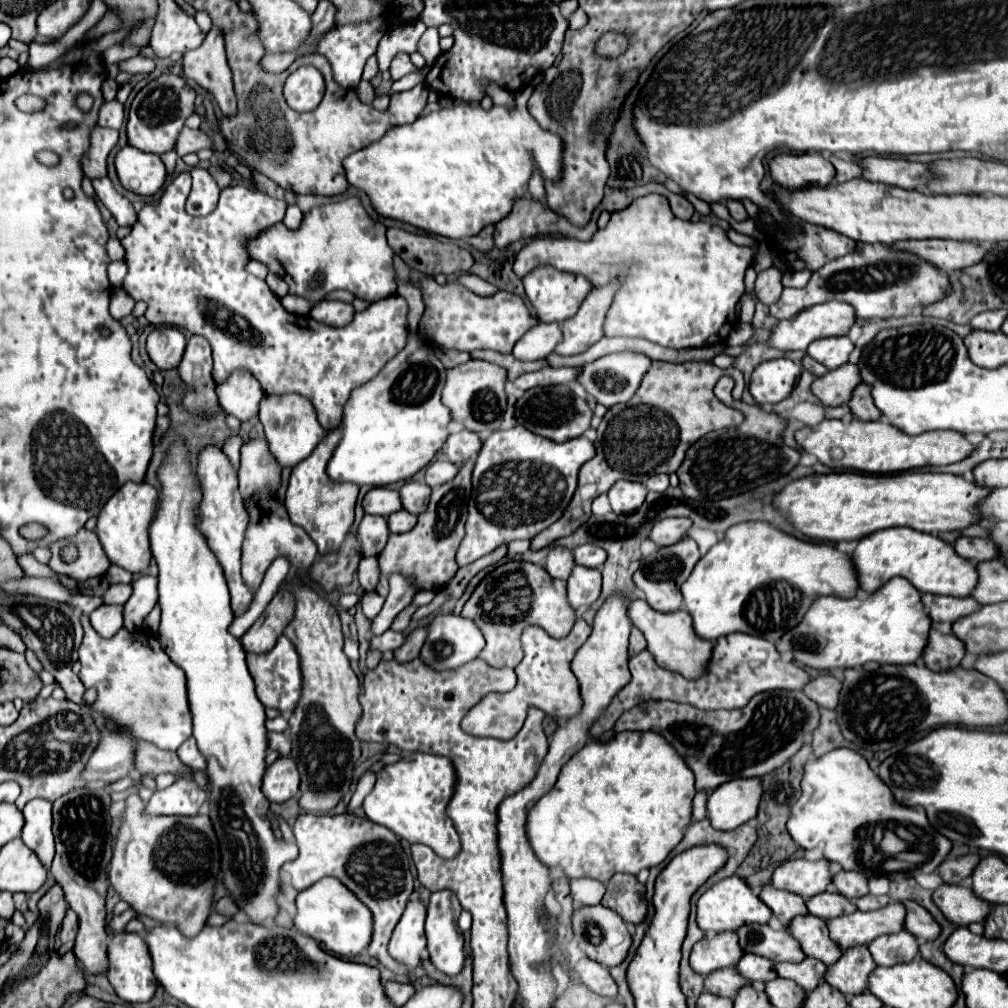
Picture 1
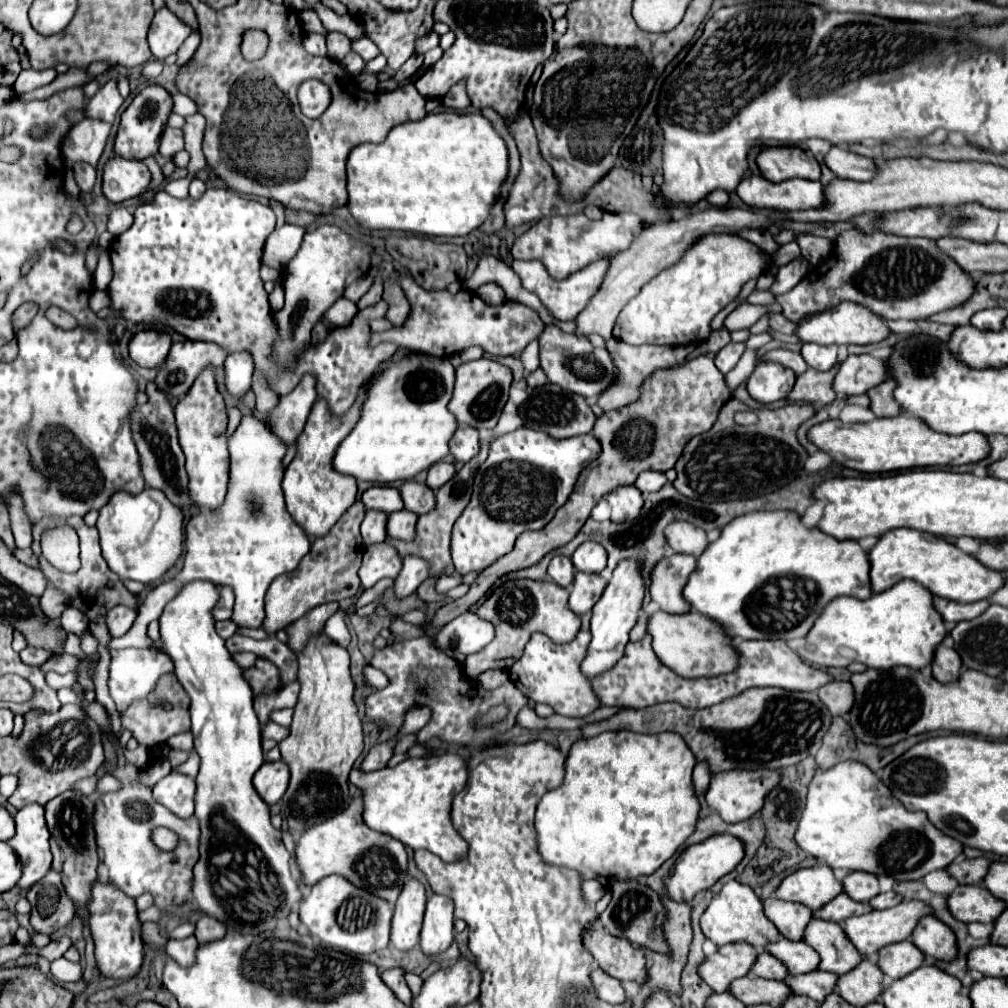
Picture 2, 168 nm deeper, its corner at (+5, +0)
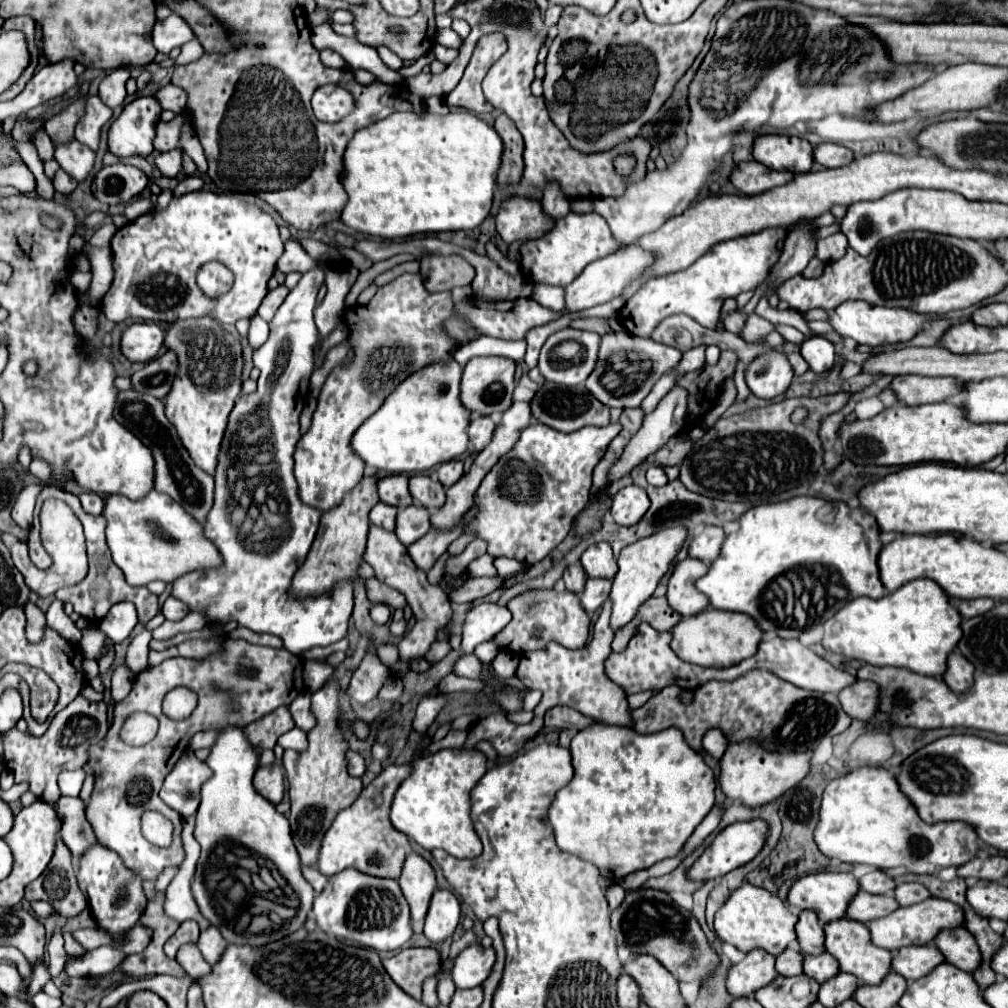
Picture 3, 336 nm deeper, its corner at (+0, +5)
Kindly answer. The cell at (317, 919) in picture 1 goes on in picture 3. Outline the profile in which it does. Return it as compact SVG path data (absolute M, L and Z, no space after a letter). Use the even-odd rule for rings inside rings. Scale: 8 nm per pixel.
M344 869L332 877L324 891L314 899L314 915L324 933L354 941L362 947L372 947L376 951L394 951L402 947L414 933L410 925L410 909L398 881L372 877L360 873L358 869ZM352 901L354 909L350 909Z

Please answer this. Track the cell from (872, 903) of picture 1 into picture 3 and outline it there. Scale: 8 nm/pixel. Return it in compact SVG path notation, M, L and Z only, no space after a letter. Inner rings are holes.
M902 883L894 889L894 897L898 899L900 905L914 905L924 899L930 899L932 893L920 883Z

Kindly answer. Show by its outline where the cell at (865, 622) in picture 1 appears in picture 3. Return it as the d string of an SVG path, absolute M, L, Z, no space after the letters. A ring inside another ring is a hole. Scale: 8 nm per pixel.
M916 579L882 599L858 597L824 623L824 647L846 659L866 661L876 667L906 667L918 675L942 675L948 655L956 649L962 617L950 605L944 589L930 579Z

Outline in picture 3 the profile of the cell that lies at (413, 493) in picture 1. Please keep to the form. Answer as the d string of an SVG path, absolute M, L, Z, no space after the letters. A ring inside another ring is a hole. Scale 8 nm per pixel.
M428 475L410 477L410 493L414 497L414 503L428 507L428 509L438 509L446 503L444 487L440 485L440 481L436 481Z

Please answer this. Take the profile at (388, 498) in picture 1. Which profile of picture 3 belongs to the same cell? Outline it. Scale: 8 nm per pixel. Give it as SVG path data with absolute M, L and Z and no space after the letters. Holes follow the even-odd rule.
M388 475L378 481L378 495L380 501L394 507L412 505L412 495L408 491L408 477L406 475Z

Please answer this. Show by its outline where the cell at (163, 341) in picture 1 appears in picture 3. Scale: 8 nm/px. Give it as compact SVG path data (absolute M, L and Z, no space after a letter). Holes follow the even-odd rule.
M134 323L120 339L120 353L132 363L148 363L164 345L164 331L156 323Z

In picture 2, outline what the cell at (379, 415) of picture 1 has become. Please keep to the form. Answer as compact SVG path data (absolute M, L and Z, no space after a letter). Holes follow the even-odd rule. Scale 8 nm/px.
M409 352L377 372L365 390L361 416L355 428L339 444L333 468L355 480L389 484L409 480L449 454L449 440L457 428L447 410L455 380L449 358Z

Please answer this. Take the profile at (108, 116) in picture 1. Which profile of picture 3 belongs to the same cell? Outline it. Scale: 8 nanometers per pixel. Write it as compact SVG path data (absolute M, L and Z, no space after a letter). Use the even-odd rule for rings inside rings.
M118 67L114 71L110 71L102 81L100 81L100 99L108 105L108 107L118 107L124 103L126 99L126 87L124 83L130 77L130 69L126 67Z

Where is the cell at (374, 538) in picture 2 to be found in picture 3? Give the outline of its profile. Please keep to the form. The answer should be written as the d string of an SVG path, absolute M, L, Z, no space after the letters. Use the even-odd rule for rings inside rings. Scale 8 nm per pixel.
M378 503L372 511L370 511L370 521L378 527L384 527L386 531L394 531L396 527L396 507L390 507L386 503Z

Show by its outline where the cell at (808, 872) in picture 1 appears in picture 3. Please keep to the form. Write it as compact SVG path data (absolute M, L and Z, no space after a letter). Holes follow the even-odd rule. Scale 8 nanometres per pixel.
M822 871L798 879L788 893L788 901L800 911L814 911L826 925L846 917L846 909L858 891L860 883L852 873Z

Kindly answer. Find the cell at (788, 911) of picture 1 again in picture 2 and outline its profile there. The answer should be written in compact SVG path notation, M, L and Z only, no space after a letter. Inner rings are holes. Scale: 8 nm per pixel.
M769 896L765 900L765 916L777 926L779 934L787 936L789 940L799 940L813 912L799 902L785 902L777 896Z

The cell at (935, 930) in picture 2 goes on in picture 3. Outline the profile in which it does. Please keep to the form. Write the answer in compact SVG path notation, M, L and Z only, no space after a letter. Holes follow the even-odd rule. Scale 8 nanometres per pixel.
M958 927L956 931L940 931L938 937L934 939L934 945L942 951L944 959L962 969L962 971L976 971L982 963L982 955L978 949L978 943L966 927Z

